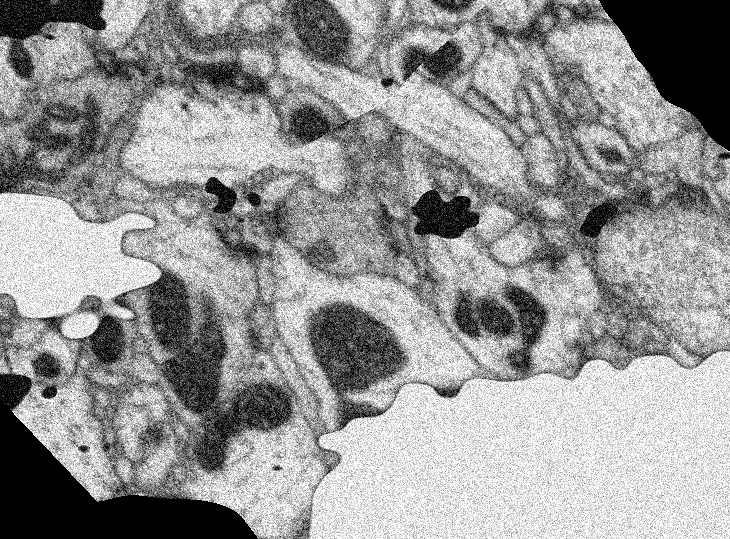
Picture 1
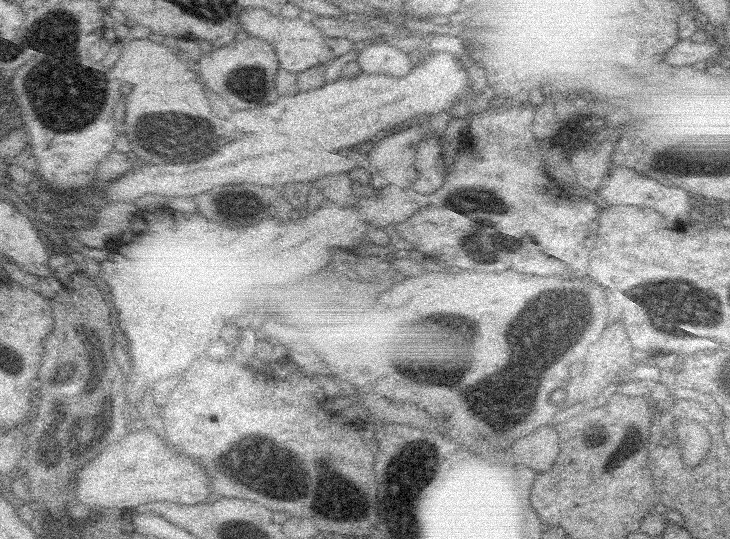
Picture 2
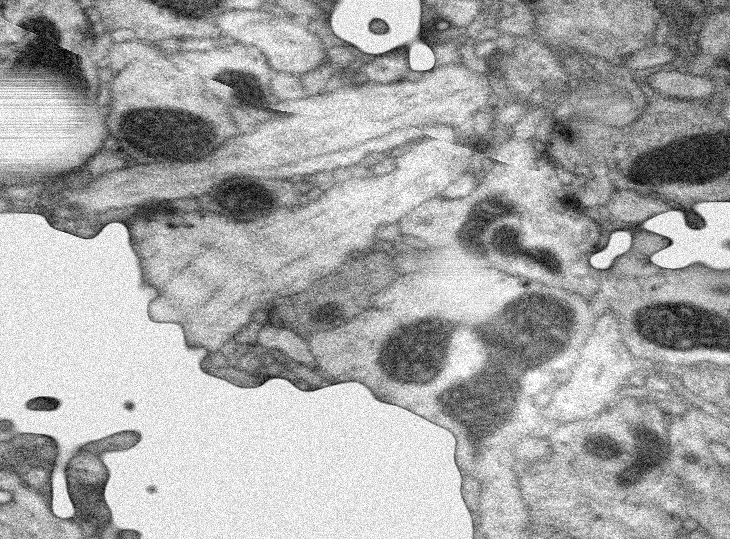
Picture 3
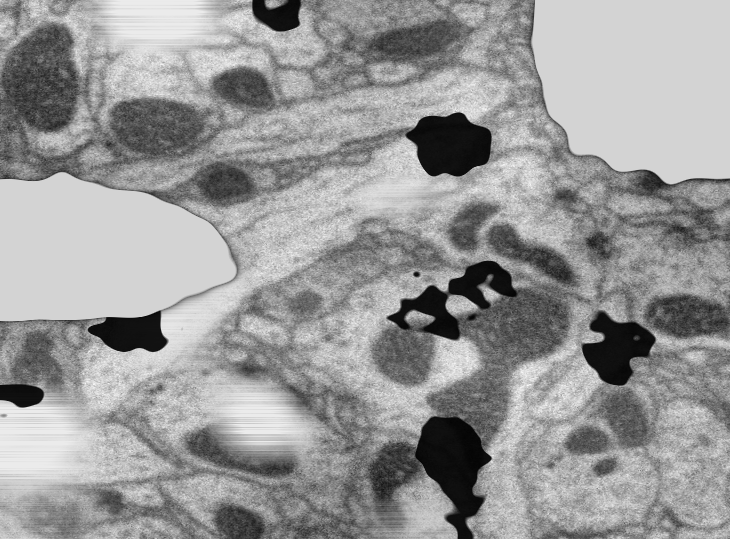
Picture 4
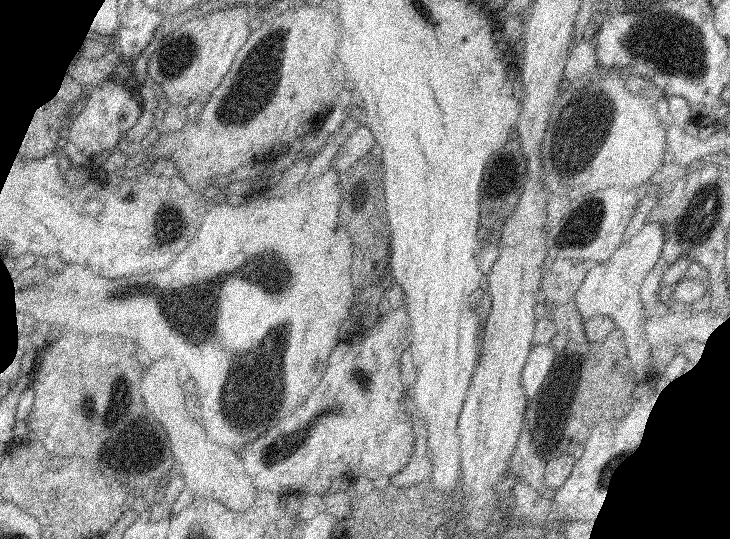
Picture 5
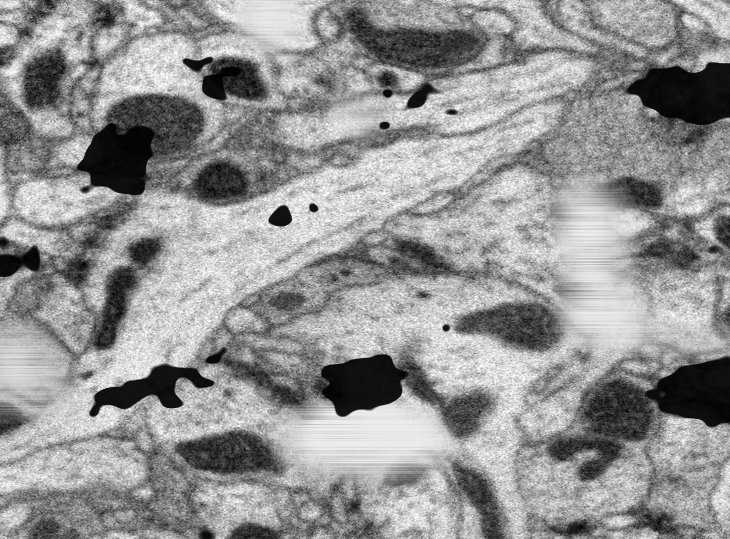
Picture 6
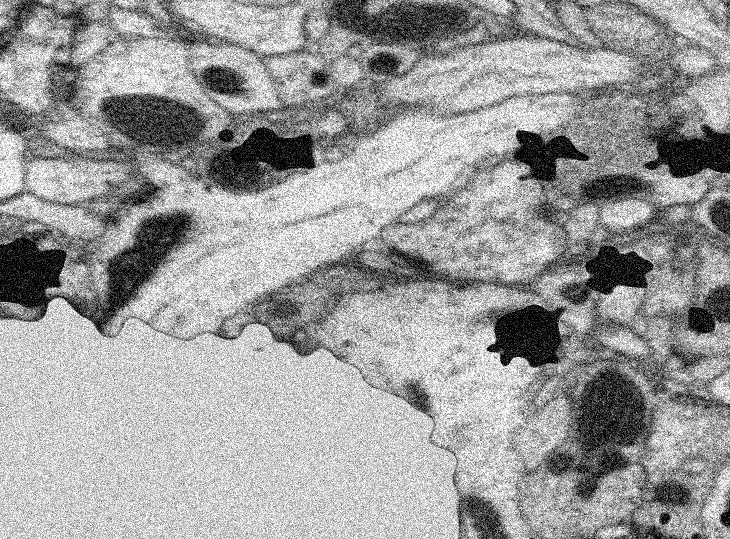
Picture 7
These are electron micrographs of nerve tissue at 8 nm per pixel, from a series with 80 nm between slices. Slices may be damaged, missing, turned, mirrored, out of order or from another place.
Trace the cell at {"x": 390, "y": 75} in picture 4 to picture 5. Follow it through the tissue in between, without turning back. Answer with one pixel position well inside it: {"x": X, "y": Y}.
{"x": 540, "y": 357}

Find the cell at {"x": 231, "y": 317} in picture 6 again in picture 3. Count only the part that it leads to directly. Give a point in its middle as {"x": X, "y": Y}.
{"x": 295, "y": 348}

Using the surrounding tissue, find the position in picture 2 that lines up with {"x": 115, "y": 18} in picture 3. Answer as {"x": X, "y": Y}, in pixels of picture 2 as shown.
{"x": 131, "y": 16}

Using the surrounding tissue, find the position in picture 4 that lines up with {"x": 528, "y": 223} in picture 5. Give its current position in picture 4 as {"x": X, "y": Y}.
{"x": 258, "y": 138}

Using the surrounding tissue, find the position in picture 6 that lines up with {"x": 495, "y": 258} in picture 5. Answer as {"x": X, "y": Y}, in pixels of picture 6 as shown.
{"x": 300, "y": 158}

